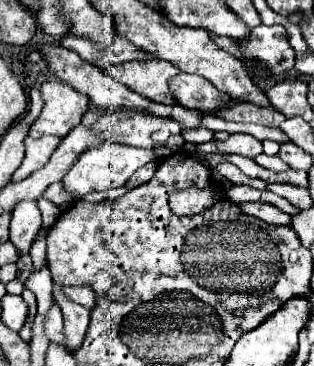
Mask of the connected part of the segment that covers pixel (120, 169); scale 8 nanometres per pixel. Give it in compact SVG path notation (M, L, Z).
M103 142L99 146L93 146L89 150L85 150L79 160L75 162L75 166L65 174L63 178L63 186L67 192L75 194L75 198L83 198L89 192L95 190L111 190L111 188L119 188L125 186L125 182L133 176L133 172L141 166L145 166L147 162L155 160L153 150L145 150L145 148L135 148L135 146L127 146L127 144L119 144L119 142Z

